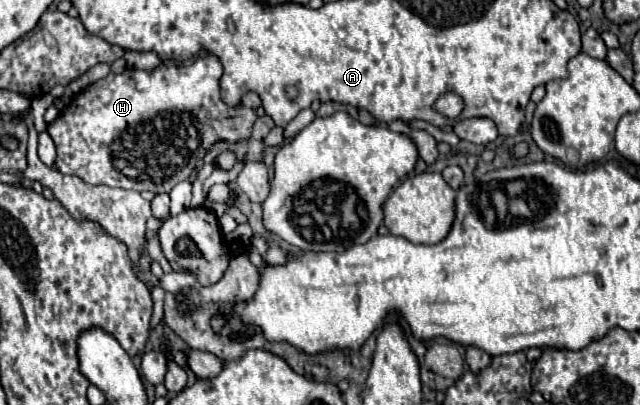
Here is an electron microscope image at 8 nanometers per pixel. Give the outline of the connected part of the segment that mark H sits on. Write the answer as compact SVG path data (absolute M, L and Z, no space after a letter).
M207 55L191 65L161 63L153 71L129 69L121 75L111 73L109 77L91 83L83 93L73 97L59 117L47 127L47 133L57 147L55 169L65 175L77 175L91 185L109 185L139 193L169 193L179 181L189 179L197 171L199 159L217 139L237 141L251 137L251 127L257 115L253 109L233 109L221 101L221 75L221 61L213 55Z

